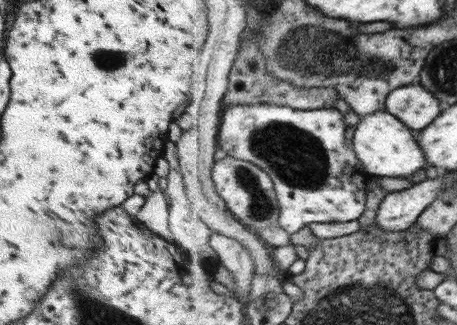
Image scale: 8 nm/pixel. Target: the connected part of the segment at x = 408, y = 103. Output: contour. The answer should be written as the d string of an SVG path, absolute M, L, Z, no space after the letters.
M421 85L401 87L388 95L386 110L411 129L425 129L441 115L439 99Z

